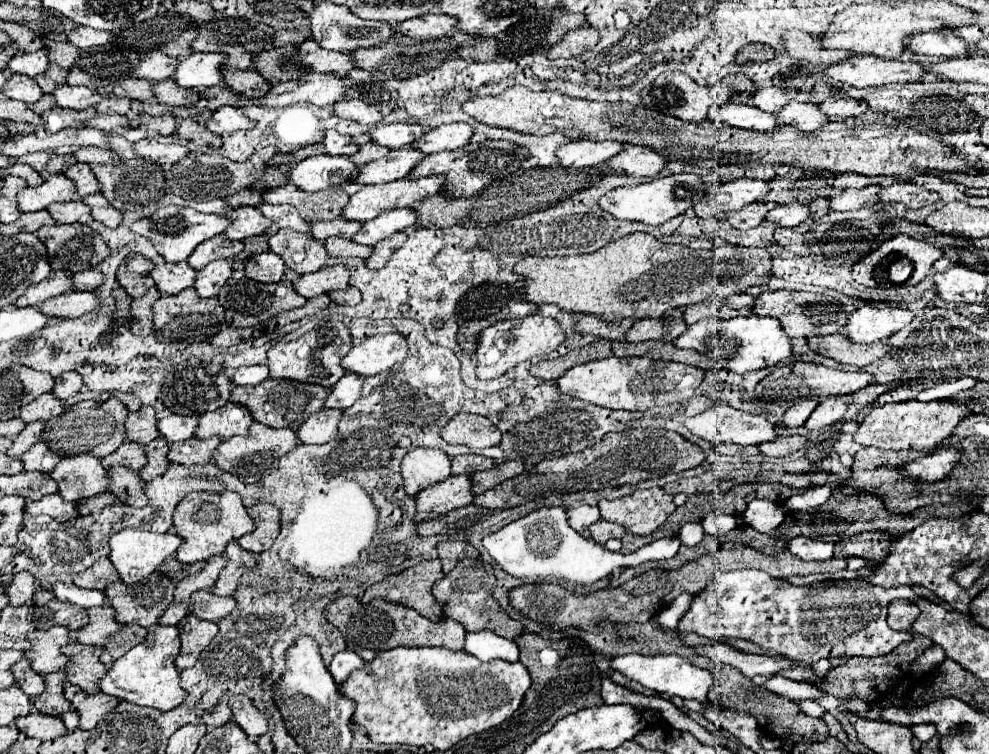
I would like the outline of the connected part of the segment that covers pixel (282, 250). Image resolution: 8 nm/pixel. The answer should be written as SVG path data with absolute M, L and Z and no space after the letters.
M279 229L269 237L269 251L279 255L289 269L299 275L313 273L325 265L325 247L311 233L297 233L293 229Z

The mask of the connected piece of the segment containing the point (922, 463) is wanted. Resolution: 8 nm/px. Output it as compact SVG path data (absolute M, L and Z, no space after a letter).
M941 449L933 455L927 455L923 459L913 461L911 465L905 467L905 471L909 471L911 475L915 475L919 481L927 481L927 483L935 483L939 479L943 479L953 467L959 465L959 457L961 453L957 449Z

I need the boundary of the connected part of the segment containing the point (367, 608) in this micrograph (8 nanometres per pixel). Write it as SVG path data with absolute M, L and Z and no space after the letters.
M339 597L335 601L331 601L325 607L325 619L335 625L345 641L347 647L351 651L355 651L357 655L363 657L365 663L369 663L373 659L373 655L377 655L379 651L387 651L393 647L447 647L447 649L463 649L465 643L465 629L463 625L457 625L457 621L429 621L427 617L419 615L417 611L405 607L405 605L397 605L397 603L389 603L383 599L373 599L369 603L357 603L357 597Z

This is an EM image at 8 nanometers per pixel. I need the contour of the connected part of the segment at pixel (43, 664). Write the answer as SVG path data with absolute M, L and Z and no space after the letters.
M51 627L47 631L27 633L31 643L25 657L31 661L31 667L39 675L61 671L65 667L65 657L61 657L61 647L71 643L71 631L65 627Z

